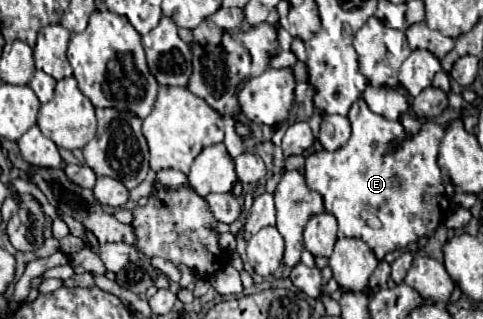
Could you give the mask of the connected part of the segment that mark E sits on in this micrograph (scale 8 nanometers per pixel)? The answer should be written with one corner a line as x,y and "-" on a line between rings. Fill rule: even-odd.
359,98
359,102
351,106
347,118
353,128
347,144
333,152
319,150
309,154
305,158
305,180
311,190
317,190
323,196
325,210
333,214
339,224
339,236
361,238
375,252
375,256
383,260
387,252
405,248
425,234
433,234
439,226
445,224
447,212
451,214
451,200
445,192
441,170
437,166
437,148
445,134
445,128
435,122
423,122
421,132
413,138
407,138
401,122
391,122
371,112
363,98
-
395,138
401,140
401,148
397,152
389,152
389,142
-
397,158
401,158
403,168
397,168

